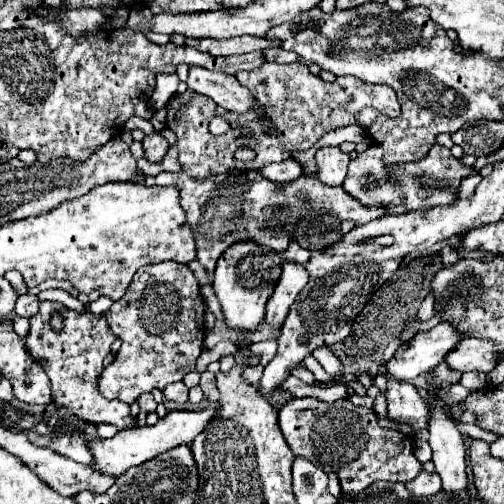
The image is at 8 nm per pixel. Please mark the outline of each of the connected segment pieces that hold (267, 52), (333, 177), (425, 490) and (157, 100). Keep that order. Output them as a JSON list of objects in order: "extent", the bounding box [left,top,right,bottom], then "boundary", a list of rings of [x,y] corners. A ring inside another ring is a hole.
[{"extent":[262,49,296,64],"boundary":[[[264,49],[262,51],[264,59],[268,62],[274,62],[279,64],[289,64],[296,61],[296,53],[290,53],[290,51],[284,51],[284,49]]]},{"extent":[316,147,350,185],"boundary":[[[320,147],[316,151],[316,165],[318,165],[318,179],[326,185],[342,185],[346,179],[350,157],[340,151],[340,147]]]},{"extent":[406,473,442,497],"boundary":[[[420,473],[414,481],[406,483],[406,489],[414,493],[416,497],[430,497],[436,493],[436,489],[442,489],[442,481],[436,473]]]},{"extent":[152,75,180,111],"boundary":[[[158,75],[158,79],[156,79],[156,89],[154,89],[154,95],[152,95],[152,107],[154,107],[154,111],[158,111],[160,107],[164,107],[164,103],[176,93],[176,89],[178,89],[178,83],[180,83],[180,79],[178,79],[178,75]]]}]

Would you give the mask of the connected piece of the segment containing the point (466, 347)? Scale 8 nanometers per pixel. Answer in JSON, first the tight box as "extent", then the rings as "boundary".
{"extent":[446,337,498,373],"boundary":[[[462,337],[458,347],[448,353],[446,363],[460,371],[480,371],[480,373],[490,373],[496,363],[498,363],[498,351],[494,349],[494,341],[490,339],[476,339],[476,337]]]}

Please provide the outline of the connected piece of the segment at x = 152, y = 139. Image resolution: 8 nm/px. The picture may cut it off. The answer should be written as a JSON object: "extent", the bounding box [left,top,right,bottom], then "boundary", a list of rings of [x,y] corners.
{"extent":[142,131,170,163],"boundary":[[[158,131],[146,135],[144,141],[142,141],[142,145],[146,149],[146,159],[152,161],[152,163],[158,163],[166,155],[166,151],[170,147],[170,143],[166,141],[166,137],[162,133],[158,133]]]}

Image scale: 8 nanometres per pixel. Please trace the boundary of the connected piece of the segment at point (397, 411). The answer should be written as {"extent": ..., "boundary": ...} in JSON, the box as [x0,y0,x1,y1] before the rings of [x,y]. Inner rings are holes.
{"extent":[386,379,430,431],"boundary":[[[390,379],[386,389],[386,399],[388,399],[390,419],[398,423],[406,423],[414,431],[426,429],[426,419],[430,415],[428,405],[422,401],[422,397],[418,395],[412,383]]]}

